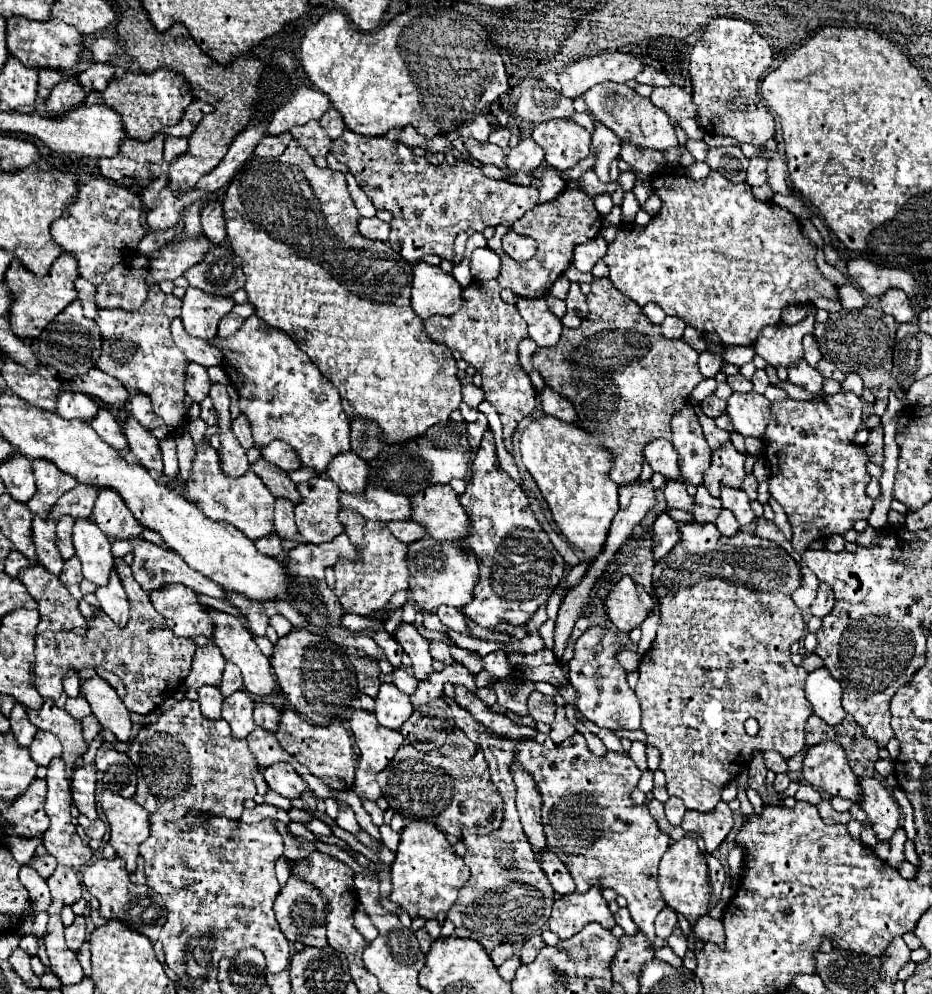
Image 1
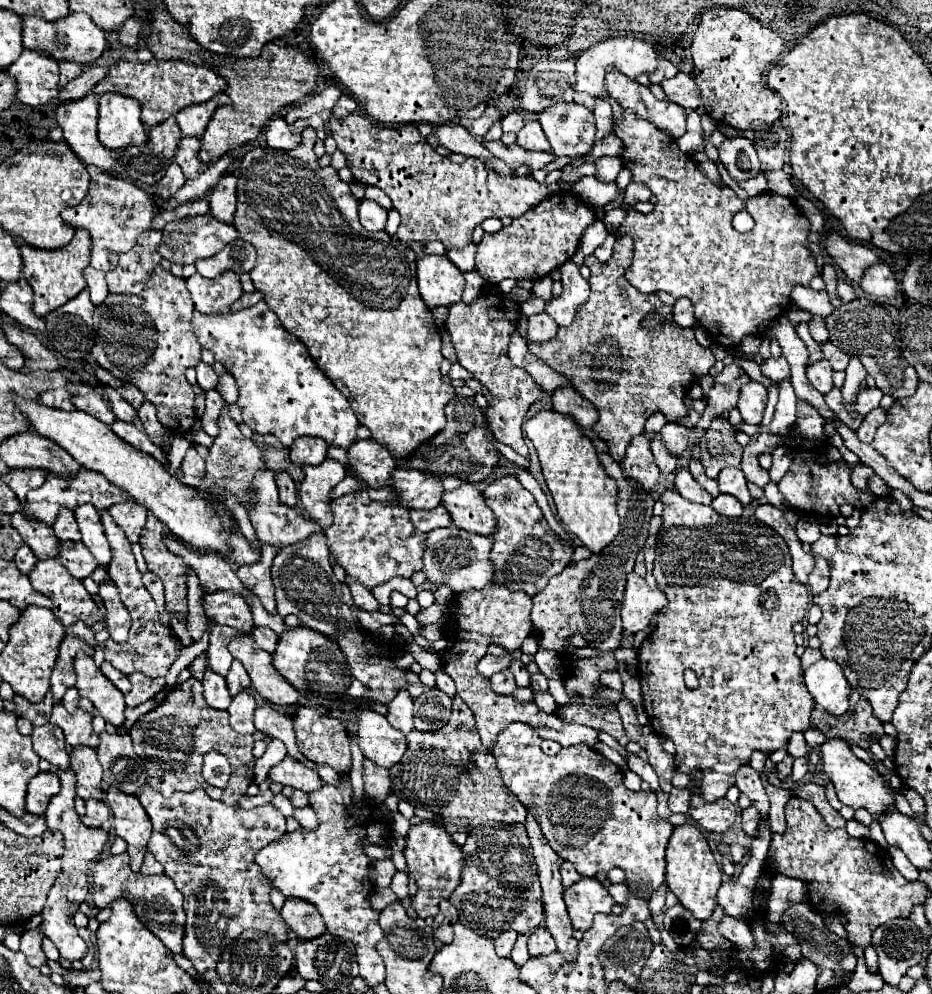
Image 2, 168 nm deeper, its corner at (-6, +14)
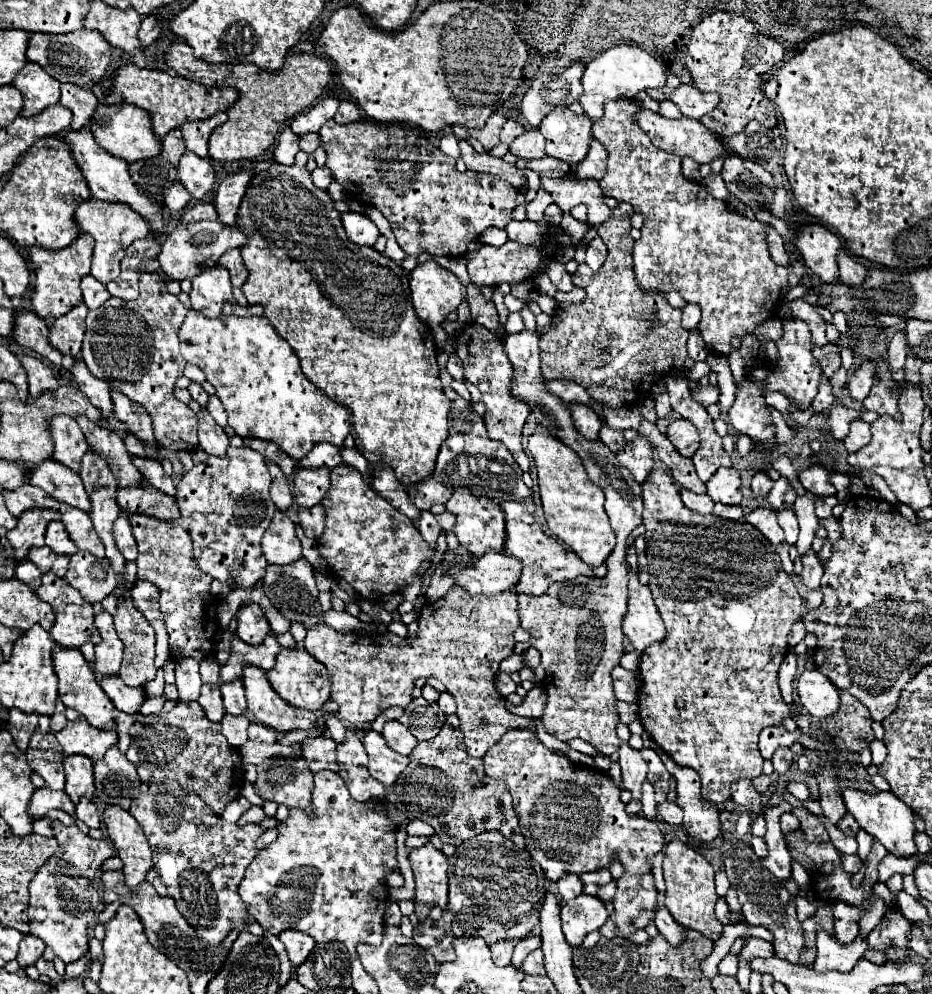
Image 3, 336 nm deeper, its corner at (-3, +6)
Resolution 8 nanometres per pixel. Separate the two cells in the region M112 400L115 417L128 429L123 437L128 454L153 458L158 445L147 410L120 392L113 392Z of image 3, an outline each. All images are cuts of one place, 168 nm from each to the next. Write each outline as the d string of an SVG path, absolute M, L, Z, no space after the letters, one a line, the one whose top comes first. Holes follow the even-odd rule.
M113 392L112 400L115 407L115 417L127 426L128 433L135 434L146 447L144 457L153 458L158 447L149 413L143 406L132 402L120 392Z
M128 433L123 437L128 454L144 457L146 454L146 447L141 443L141 440L135 437L135 434Z

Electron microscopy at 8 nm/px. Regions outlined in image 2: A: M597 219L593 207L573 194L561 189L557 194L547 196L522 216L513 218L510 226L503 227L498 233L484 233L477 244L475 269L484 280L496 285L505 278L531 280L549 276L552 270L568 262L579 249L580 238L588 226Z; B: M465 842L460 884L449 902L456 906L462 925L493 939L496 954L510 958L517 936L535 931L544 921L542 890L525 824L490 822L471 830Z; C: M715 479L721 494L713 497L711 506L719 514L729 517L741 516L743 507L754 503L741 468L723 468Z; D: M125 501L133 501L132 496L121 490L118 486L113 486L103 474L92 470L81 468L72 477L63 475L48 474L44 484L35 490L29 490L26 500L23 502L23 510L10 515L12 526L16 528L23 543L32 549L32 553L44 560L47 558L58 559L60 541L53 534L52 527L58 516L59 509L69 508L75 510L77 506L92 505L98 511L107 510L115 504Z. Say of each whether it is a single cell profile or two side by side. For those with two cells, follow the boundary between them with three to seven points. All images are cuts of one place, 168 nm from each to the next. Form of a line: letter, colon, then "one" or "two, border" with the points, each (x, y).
A: one
B: two, border (519, 934), (514, 929), (504, 929), (493, 939)
C: two, border (721, 493), (729, 493), (743, 506)
D: two, border (23, 510), (27, 517), (43, 521), (50, 526)

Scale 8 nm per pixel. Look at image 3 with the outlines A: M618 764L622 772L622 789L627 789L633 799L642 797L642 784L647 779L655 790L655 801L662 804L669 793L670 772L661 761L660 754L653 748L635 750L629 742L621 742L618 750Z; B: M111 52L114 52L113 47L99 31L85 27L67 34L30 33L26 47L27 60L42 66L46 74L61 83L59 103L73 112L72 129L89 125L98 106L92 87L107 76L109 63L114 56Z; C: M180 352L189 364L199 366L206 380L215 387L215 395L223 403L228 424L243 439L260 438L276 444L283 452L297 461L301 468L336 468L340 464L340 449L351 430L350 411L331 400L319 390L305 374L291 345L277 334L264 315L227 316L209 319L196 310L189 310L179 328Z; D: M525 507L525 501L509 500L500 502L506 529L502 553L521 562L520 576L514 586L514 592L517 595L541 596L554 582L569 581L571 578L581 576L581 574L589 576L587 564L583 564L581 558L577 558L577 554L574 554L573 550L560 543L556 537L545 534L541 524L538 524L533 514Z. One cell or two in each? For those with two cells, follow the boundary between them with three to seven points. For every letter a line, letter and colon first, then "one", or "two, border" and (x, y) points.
A: two, border (640, 749), (640, 754), (647, 767), (646, 778)
B: two, border (61, 83), (76, 83), (91, 89)
C: two, border (339, 449), (332, 443), (322, 441), (313, 445), (297, 462)
D: one

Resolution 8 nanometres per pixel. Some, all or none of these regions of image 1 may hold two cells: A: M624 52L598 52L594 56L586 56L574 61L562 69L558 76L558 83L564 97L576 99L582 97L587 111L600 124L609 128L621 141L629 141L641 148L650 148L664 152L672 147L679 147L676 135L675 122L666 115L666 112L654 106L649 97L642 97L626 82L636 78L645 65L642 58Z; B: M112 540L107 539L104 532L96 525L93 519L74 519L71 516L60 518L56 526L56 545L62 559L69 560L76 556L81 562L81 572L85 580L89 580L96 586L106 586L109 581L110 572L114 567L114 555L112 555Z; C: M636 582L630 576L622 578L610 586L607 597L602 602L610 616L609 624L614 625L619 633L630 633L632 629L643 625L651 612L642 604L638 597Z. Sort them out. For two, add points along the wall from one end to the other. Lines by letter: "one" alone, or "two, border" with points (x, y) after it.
A: two, border (625, 83), (601, 81), (590, 87), (580, 96)
B: two, border (75, 519), (71, 531), (75, 555)
C: one

